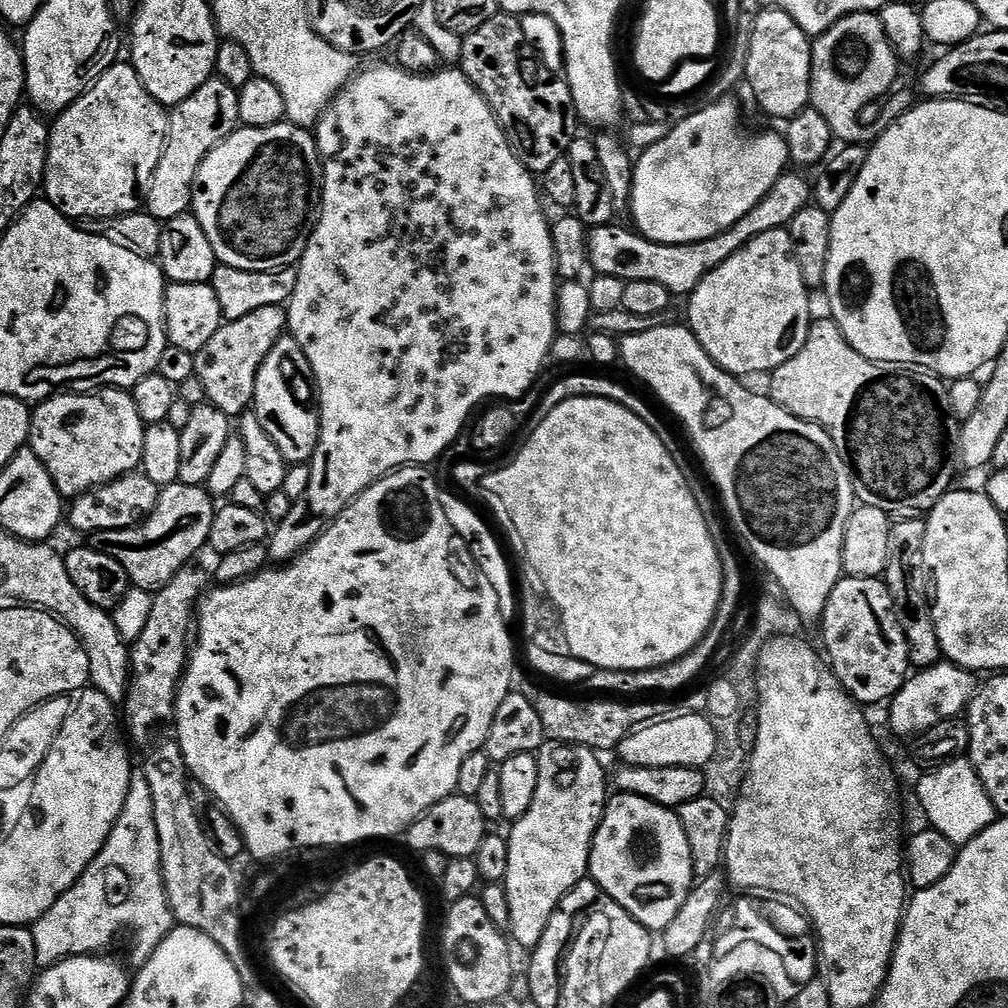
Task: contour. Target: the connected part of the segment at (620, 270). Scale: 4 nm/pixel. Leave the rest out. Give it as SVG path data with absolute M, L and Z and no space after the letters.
M788 172L780 176L776 185L770 190L770 194L766 194L766 198L762 198L762 202L758 202L758 206L754 206L754 210L750 210L746 218L738 218L734 226L702 242L659 244L653 240L647 240L631 227L623 228L620 222L593 228L588 233L588 263L591 271L597 276L613 276L622 278L626 282L629 280L658 282L666 286L666 290L672 293L673 297L687 297L698 286L698 282L702 282L702 278L710 274L710 270L722 266L726 258L738 254L738 250L754 242L758 234L766 234L766 230L787 228L794 215L808 206L812 198L811 183L809 181L807 183L801 177L803 176L801 173L793 173Z

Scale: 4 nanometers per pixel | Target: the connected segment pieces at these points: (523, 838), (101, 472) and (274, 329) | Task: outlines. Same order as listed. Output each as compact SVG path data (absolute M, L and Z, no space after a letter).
M545 739L536 756L538 762L538 790L534 802L507 833L510 846L510 867L506 870L504 889L510 898L510 922L507 931L527 950L534 950L546 934L546 926L556 913L556 907L573 886L589 875L588 859L592 853L592 839L604 817L604 806L610 799L610 780L604 777L604 768L595 751L581 744L564 744L561 740Z
M105 388L95 394L57 394L39 401L31 413L32 425L28 431L27 447L46 466L61 497L75 498L84 492L98 490L102 485L139 469L146 425L127 391Z
M262 306L262 310L254 310L254 314L246 314L246 318L238 318L221 324L218 334L214 334L214 338L210 338L210 342L206 342L206 346L202 346L202 350L196 353L195 379L200 380L205 394L208 395L205 397L215 408L222 410L222 414L230 418L239 418L252 408L258 370L262 362L266 362L266 354L270 354L270 350L274 350L281 336L285 335L287 326L288 313L283 307Z

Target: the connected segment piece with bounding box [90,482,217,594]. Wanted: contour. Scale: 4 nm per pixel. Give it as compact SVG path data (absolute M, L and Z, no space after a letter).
M177 482L160 489L160 497L154 506L154 510L141 524L137 524L135 528L108 528L107 530L97 531L91 537L90 544L91 547L96 548L102 554L110 554L110 558L122 562L129 581L135 587L155 594L171 582L174 574L178 574L183 568L189 567L195 561L192 559L200 551L205 551L210 538L210 526L214 526L216 509L214 497L208 493L207 487L186 486Z

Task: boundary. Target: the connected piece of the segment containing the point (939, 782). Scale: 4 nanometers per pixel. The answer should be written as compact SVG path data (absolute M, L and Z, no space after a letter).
M966 758L947 761L929 772L932 773L922 777L918 784L918 804L926 810L933 829L955 846L968 844L996 819L993 803L977 772Z

